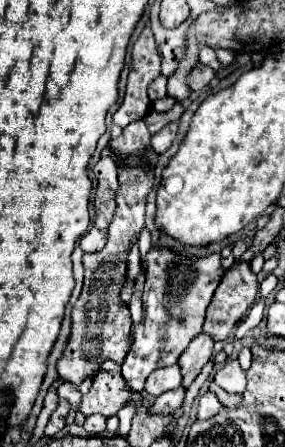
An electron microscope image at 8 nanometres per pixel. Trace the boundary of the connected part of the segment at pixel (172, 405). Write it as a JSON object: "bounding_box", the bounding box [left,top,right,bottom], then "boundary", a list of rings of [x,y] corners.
{"bounding_box":[151,386,185,414],"boundary":[[[179,386],[177,390],[169,390],[163,396],[159,396],[153,406],[151,406],[151,414],[169,414],[175,412],[177,408],[181,408],[183,398],[185,398],[185,386]]]}

